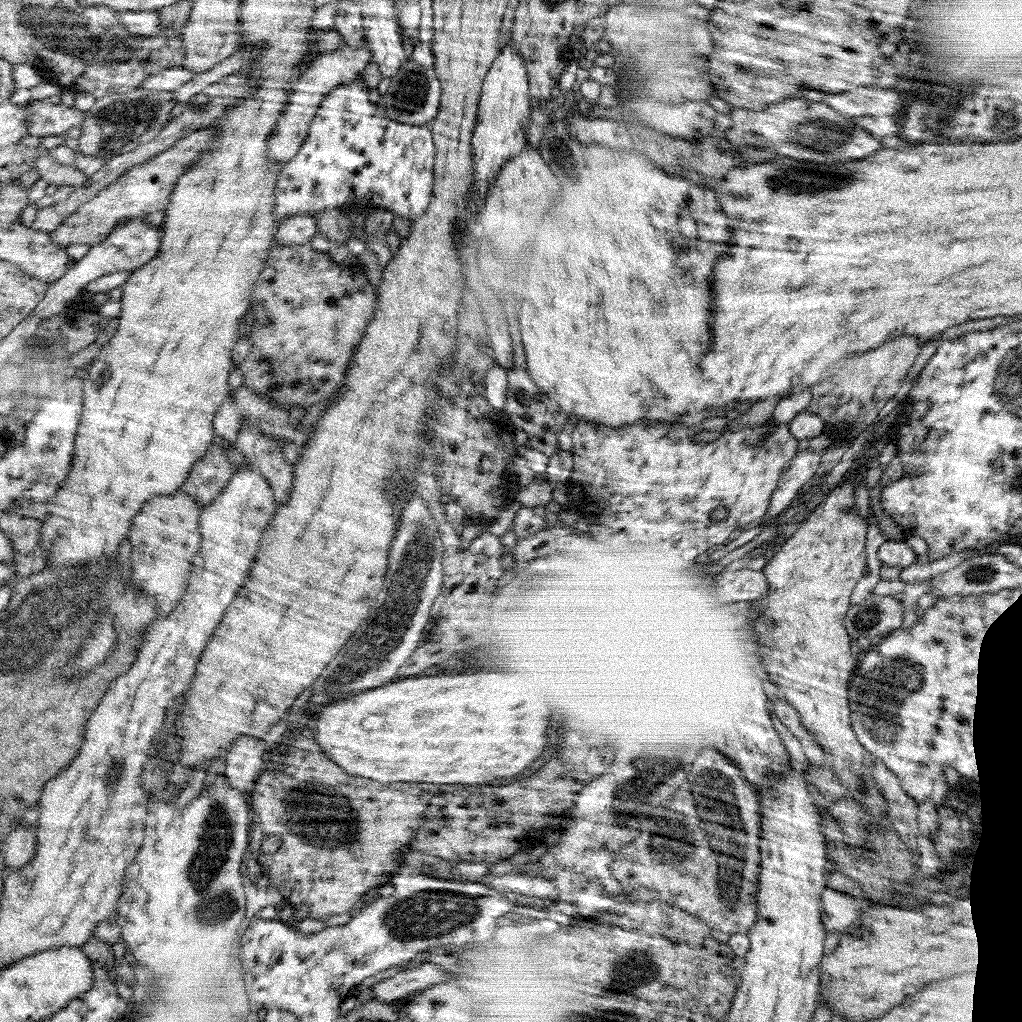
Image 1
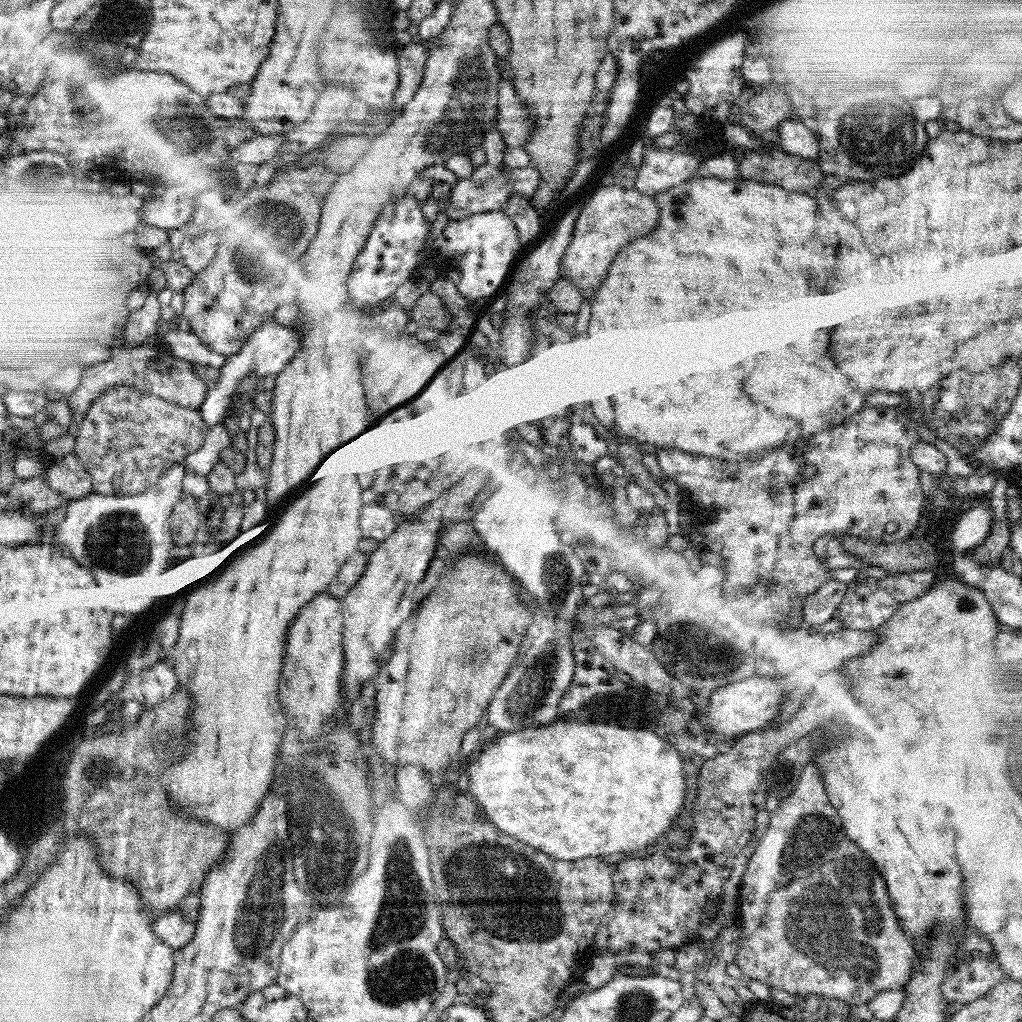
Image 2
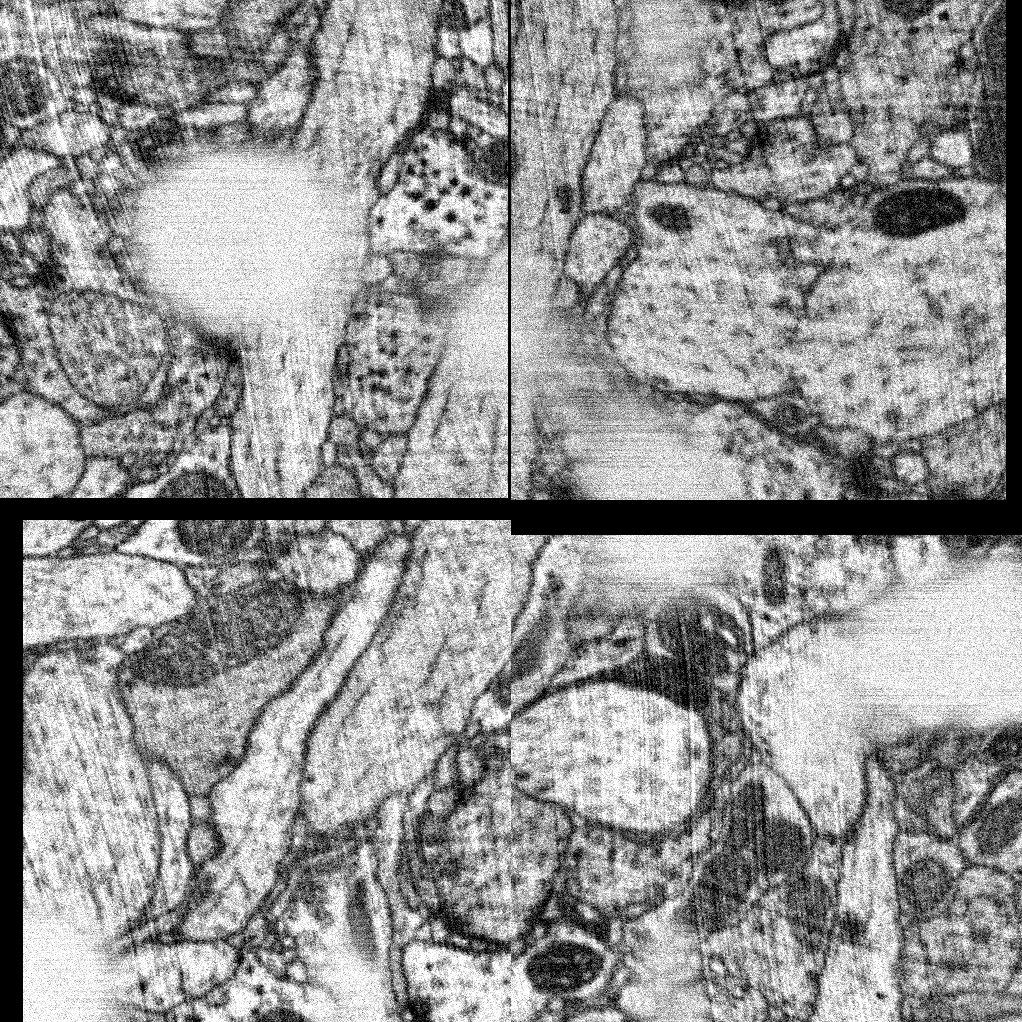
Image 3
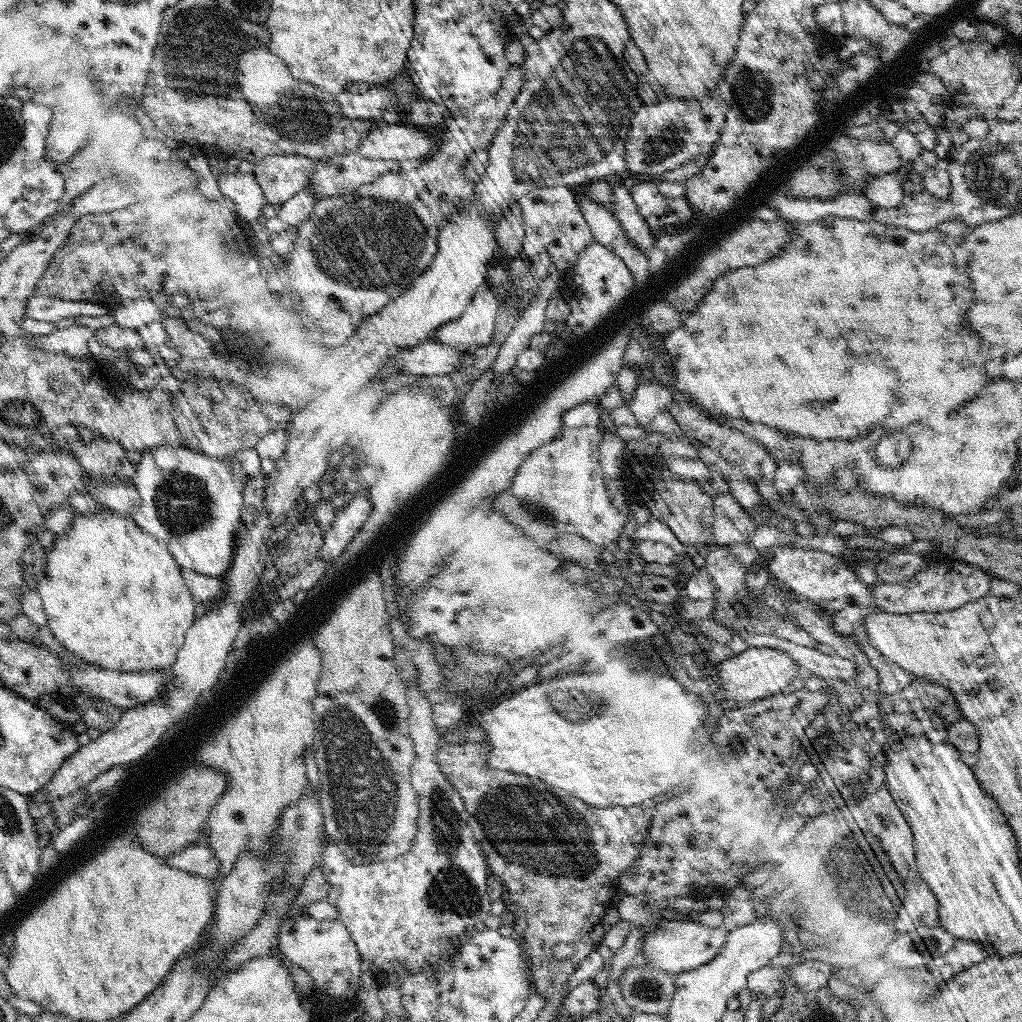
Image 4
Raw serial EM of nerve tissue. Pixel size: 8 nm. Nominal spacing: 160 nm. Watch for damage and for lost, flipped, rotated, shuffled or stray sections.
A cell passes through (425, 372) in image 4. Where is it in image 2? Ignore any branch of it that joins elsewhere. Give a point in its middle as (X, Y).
(272, 348)

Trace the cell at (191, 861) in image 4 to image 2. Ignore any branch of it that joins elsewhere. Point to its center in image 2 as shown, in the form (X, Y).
(177, 931)

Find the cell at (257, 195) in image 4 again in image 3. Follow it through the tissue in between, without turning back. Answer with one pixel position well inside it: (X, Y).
(1, 201)

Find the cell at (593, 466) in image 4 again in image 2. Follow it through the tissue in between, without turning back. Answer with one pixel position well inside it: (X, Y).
(514, 525)

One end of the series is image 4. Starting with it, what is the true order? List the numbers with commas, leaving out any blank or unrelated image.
4, 2, 1, 3

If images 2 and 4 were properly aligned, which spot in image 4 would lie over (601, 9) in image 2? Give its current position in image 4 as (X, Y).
(729, 34)

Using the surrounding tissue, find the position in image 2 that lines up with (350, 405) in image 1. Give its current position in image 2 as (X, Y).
(473, 493)

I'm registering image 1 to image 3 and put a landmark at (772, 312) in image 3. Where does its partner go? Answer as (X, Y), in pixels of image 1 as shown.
(663, 305)

